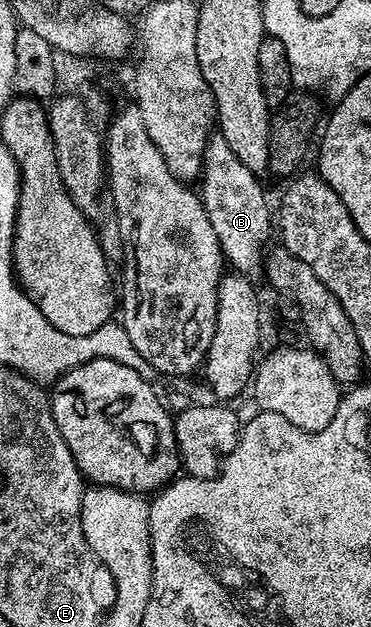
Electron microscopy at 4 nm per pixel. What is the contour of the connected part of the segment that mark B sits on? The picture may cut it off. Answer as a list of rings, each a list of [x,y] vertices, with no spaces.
[[[214,133],[206,140],[206,152],[202,158],[202,174],[200,198],[208,213],[208,221],[212,221],[212,229],[216,229],[218,244],[222,247],[225,260],[235,272],[247,277],[261,276],[264,271],[264,246],[269,244],[270,225],[272,229],[272,207],[266,200],[266,191],[262,188],[259,176],[236,153],[232,153],[232,145],[224,141],[220,133]]]

